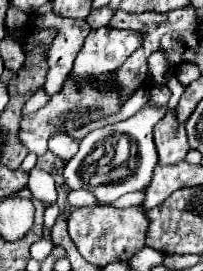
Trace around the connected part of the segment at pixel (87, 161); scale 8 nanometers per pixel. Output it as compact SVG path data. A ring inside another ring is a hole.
M175 76L168 80L168 86L173 86L173 95L167 107L155 109L147 103L133 117L113 123L113 125L105 125L101 129L91 131L87 137L83 137L77 155L65 163L65 169L63 169L65 183L71 189L91 191L101 203L113 203L125 193L145 189L153 179L153 169L157 167L153 127L167 109L173 109L177 105L181 93L184 92L183 85Z

